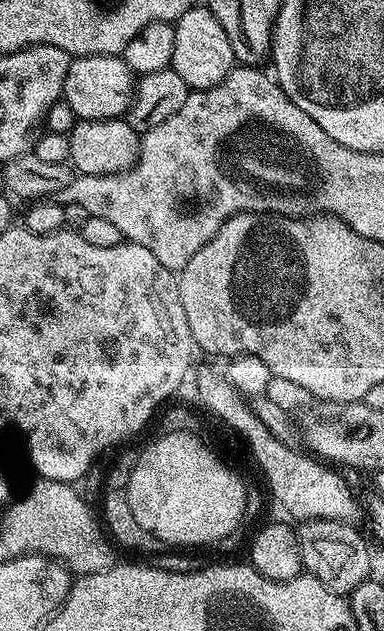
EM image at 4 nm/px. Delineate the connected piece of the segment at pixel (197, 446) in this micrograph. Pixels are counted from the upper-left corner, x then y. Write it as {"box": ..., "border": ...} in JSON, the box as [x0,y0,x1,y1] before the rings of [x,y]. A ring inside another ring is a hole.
{"box":[126,433,247,545],"border":[[[165,433],[156,435],[156,440],[144,450],[138,453],[135,465],[132,470],[132,477],[129,478],[126,494],[129,498],[129,507],[133,509],[133,514],[137,517],[137,522],[141,522],[141,526],[145,526],[145,530],[149,530],[149,534],[153,534],[164,545],[167,544],[211,544],[214,540],[223,540],[239,523],[243,520],[243,511],[247,508],[247,492],[243,489],[243,484],[239,481],[239,476],[235,472],[230,472],[205,445],[198,439],[196,433]]]}

